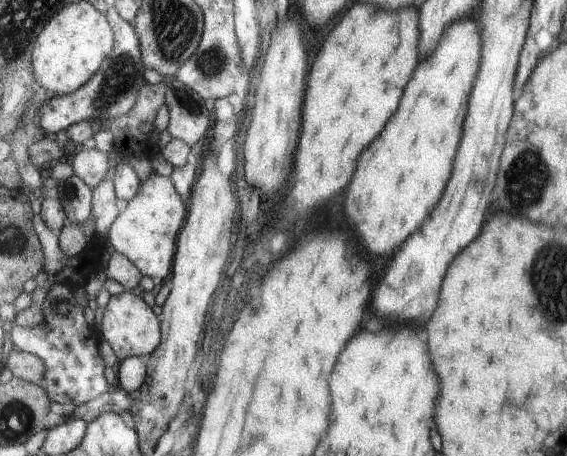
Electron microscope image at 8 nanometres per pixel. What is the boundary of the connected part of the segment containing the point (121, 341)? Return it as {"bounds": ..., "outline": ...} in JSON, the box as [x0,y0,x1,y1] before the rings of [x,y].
{"bounds":[99,291,160,362],"outline":[[[125,291],[110,296],[103,313],[99,336],[110,344],[119,362],[130,356],[147,358],[159,347],[160,323],[156,313],[150,309],[150,305],[142,297],[134,295],[132,291]]]}

